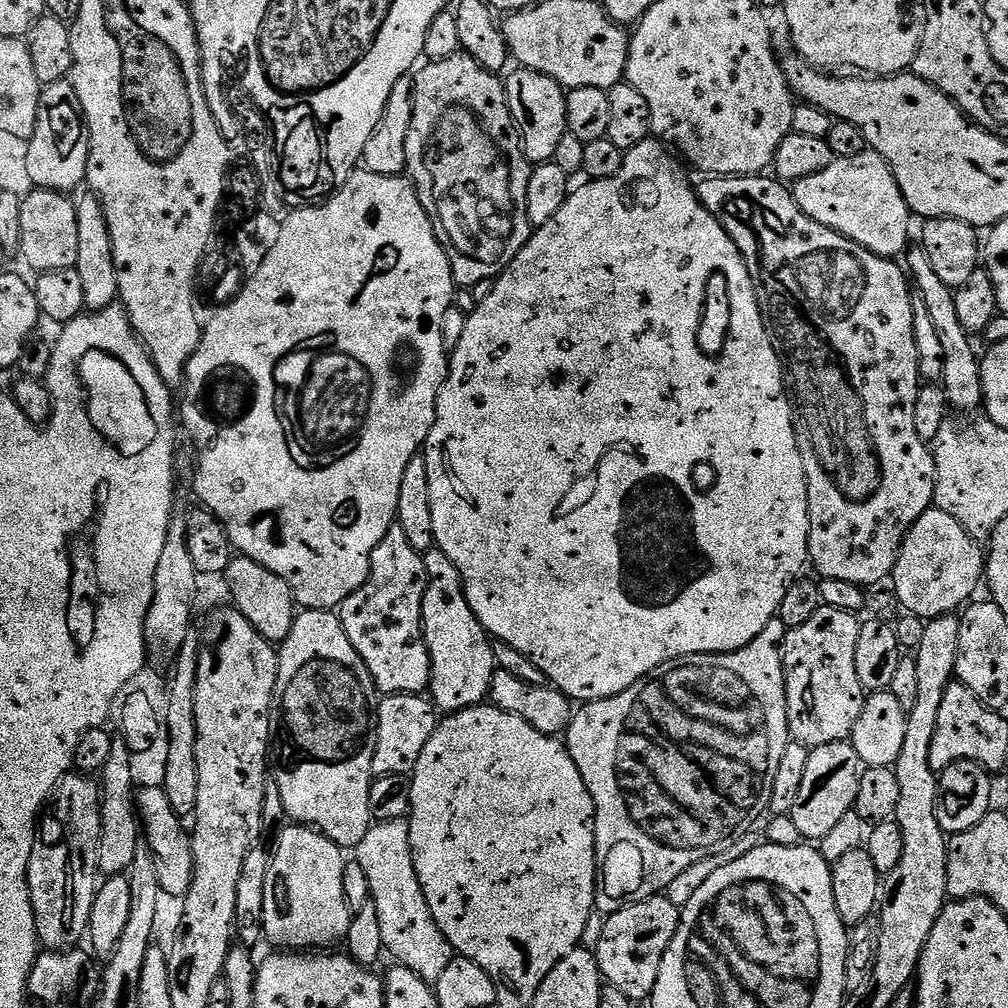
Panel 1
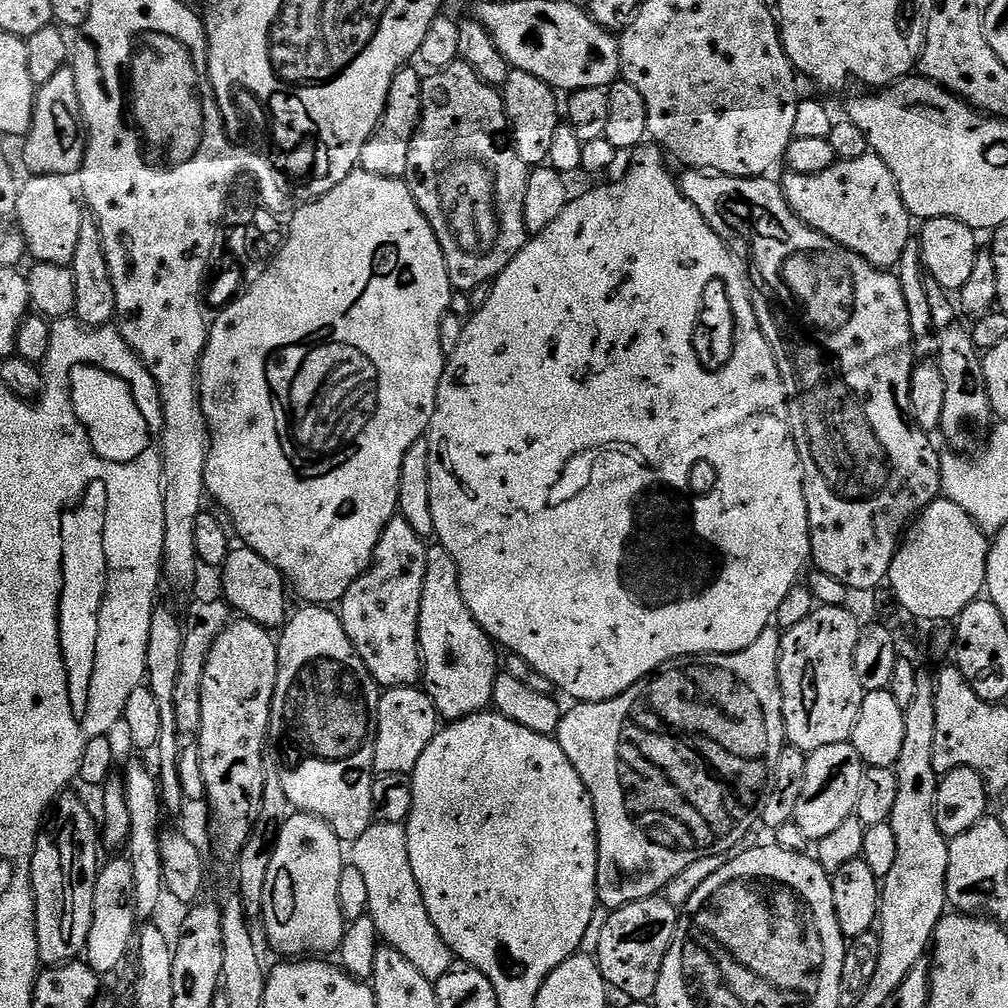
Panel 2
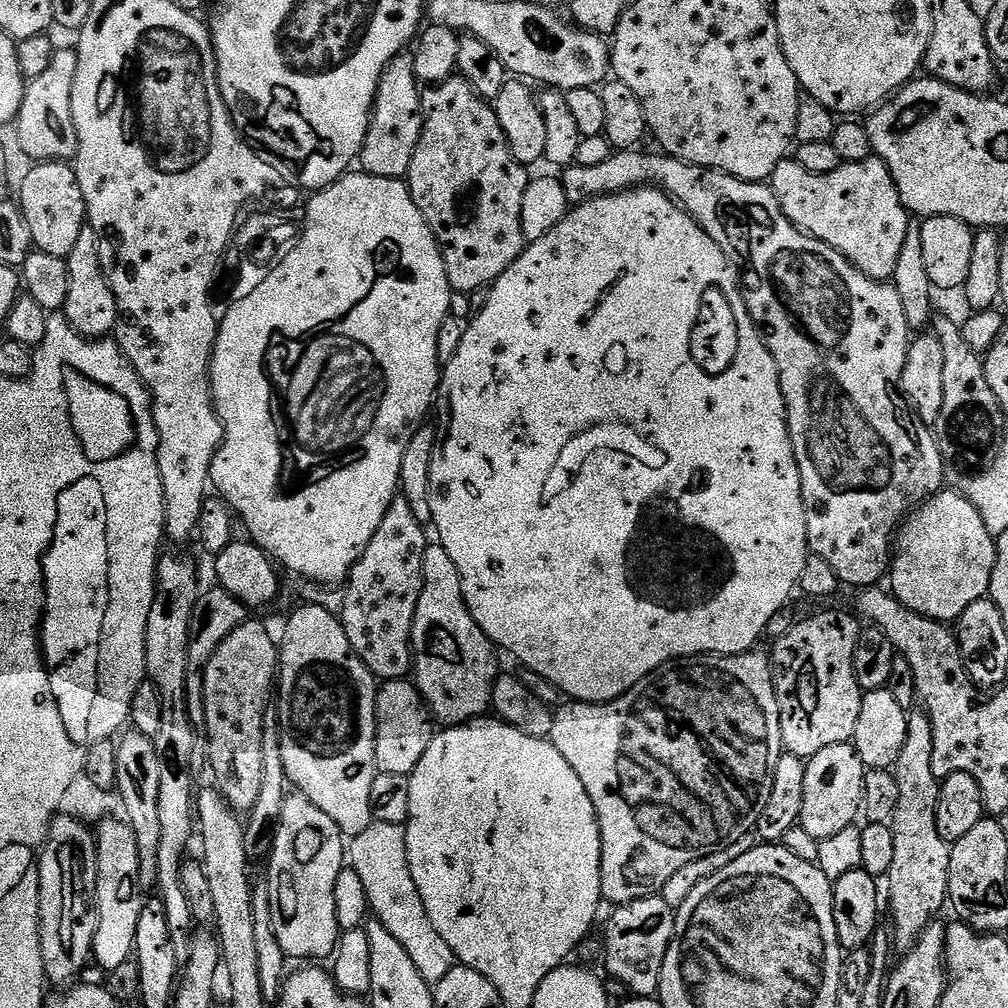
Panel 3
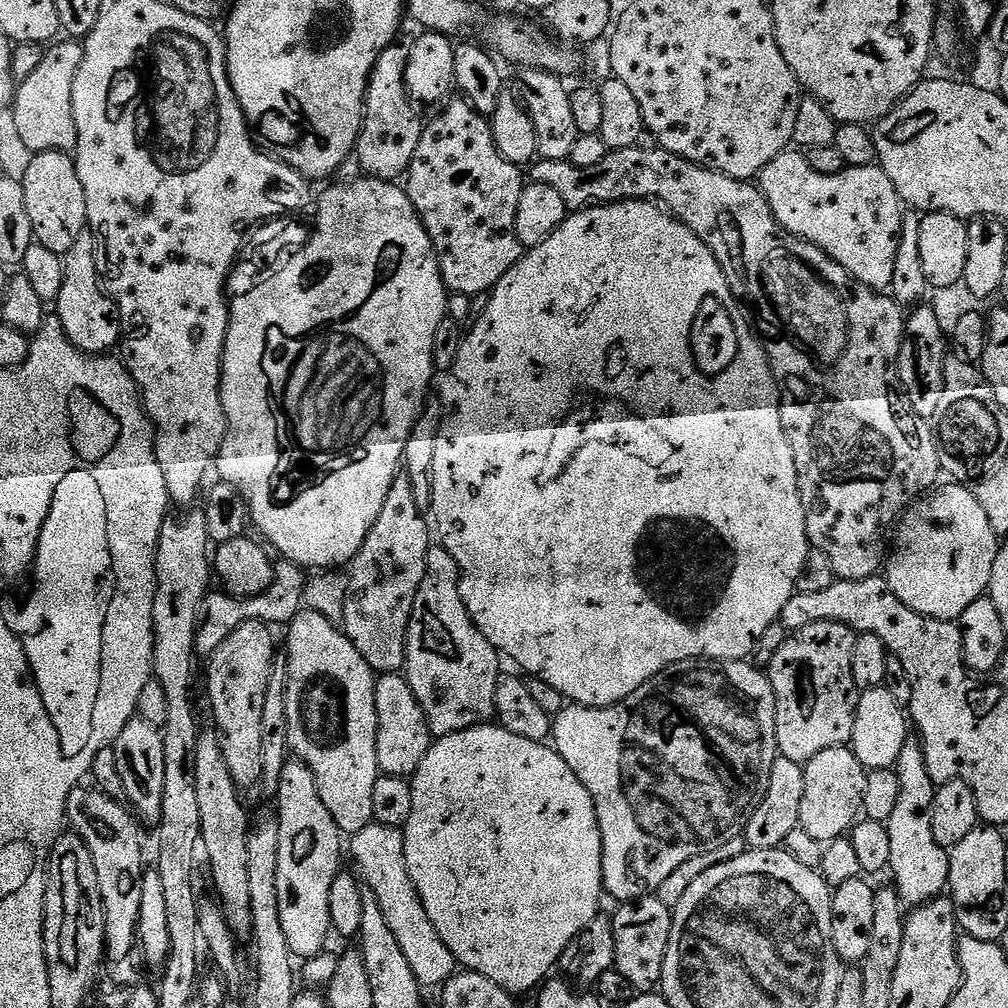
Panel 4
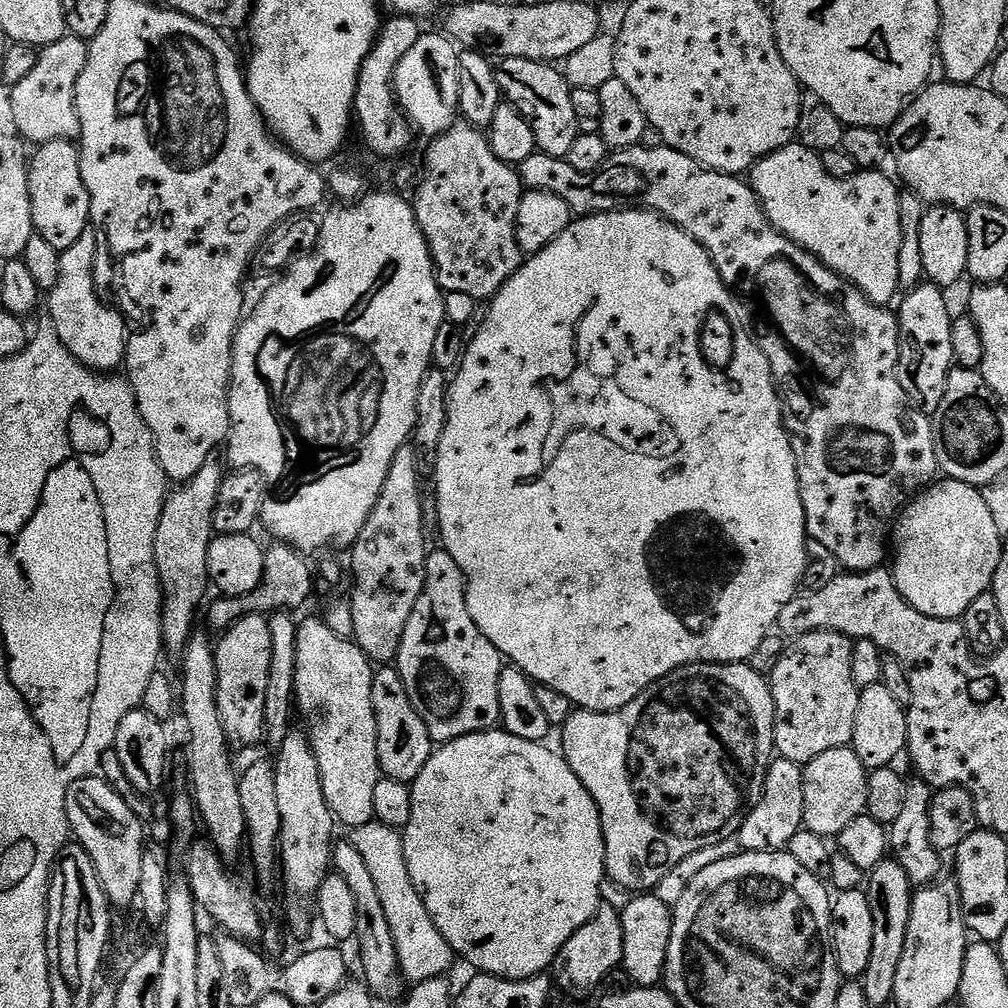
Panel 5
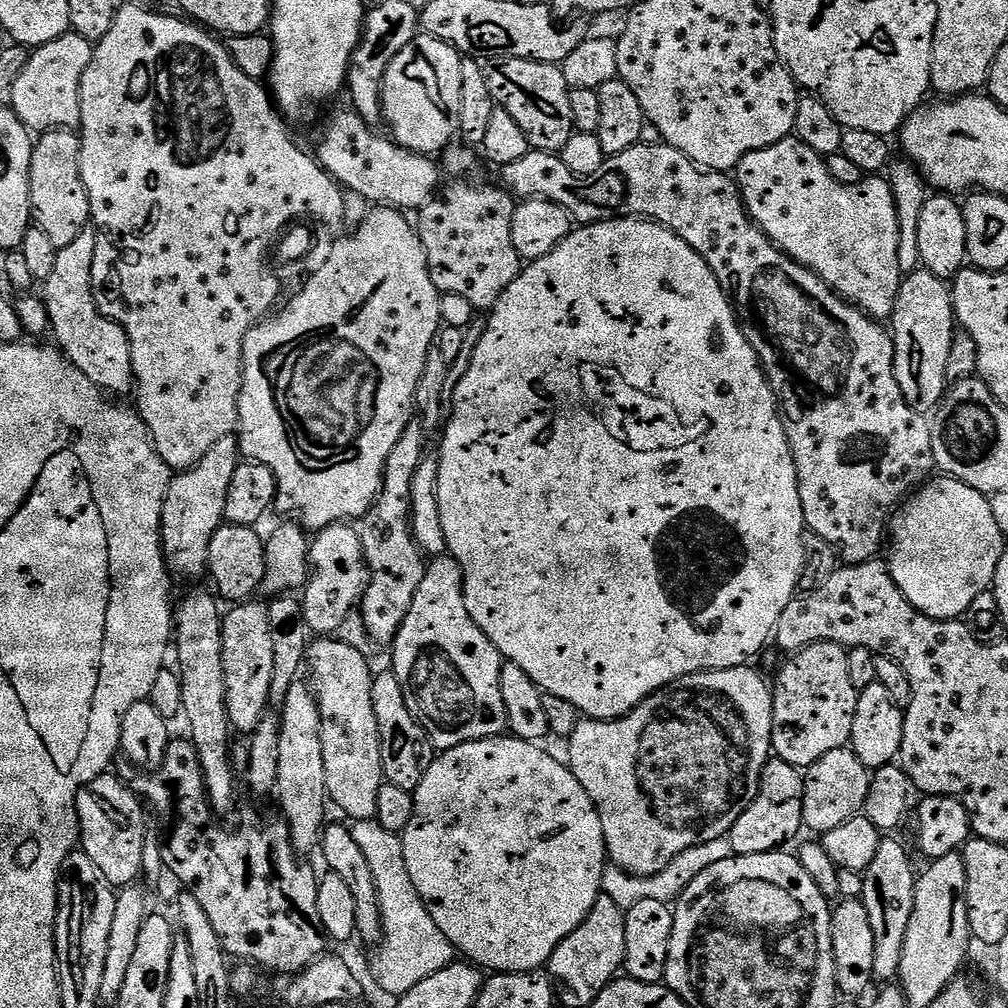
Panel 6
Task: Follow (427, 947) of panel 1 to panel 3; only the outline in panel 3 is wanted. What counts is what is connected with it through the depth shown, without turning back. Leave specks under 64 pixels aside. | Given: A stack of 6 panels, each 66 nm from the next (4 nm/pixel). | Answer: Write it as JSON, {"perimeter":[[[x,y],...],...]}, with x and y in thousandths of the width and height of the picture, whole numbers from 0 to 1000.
{"perimeter":[[[371,815],[359,827],[348,830],[347,840],[343,845],[347,859],[359,871],[359,879],[363,879],[363,891],[368,908],[407,946],[411,958],[415,958],[415,966],[423,970],[423,974],[433,977],[454,953],[446,938],[442,938],[438,927],[431,923],[431,915],[427,915],[427,907],[423,907],[423,899],[419,899],[419,887],[415,887],[415,879],[411,879],[411,867],[407,867],[407,855],[403,851],[403,827],[401,818],[387,815]]]}

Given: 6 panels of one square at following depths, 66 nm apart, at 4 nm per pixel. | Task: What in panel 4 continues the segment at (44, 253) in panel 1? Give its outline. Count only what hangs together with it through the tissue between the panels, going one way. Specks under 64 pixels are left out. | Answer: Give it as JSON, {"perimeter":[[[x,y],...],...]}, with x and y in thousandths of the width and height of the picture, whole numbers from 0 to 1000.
{"perimeter":[[[37,151],[23,180],[26,212],[30,212],[32,237],[35,241],[63,254],[77,240],[77,232],[87,226],[85,188],[77,181],[74,158],[66,151]]]}

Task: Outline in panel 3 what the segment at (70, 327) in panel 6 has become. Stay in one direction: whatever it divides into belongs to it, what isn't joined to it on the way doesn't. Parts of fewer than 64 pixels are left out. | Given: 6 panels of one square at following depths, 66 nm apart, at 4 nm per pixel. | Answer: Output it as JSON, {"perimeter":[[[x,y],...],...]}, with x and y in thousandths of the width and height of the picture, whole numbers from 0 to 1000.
{"perimeter":[[[89,224],[77,232],[77,241],[66,254],[69,268],[69,296],[62,307],[62,313],[71,320],[71,325],[84,335],[107,335],[115,328],[119,316],[119,309],[107,277],[103,275],[103,265],[99,259],[99,241],[95,229]]]}

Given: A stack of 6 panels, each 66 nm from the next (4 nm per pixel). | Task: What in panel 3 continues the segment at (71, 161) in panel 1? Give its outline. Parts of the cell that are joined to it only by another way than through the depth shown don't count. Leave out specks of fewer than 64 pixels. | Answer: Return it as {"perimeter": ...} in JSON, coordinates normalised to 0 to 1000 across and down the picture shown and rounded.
{"perimeter":[[[61,47],[50,60],[50,66],[40,76],[27,80],[24,101],[15,125],[26,149],[34,161],[67,161],[79,148],[77,129],[73,121],[71,94],[77,58],[70,47]]]}

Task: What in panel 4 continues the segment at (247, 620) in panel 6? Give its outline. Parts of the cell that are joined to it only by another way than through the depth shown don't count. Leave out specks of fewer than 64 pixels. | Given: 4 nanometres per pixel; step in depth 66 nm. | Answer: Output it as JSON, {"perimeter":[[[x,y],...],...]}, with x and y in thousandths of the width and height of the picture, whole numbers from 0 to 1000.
{"perimeter":[[[244,617],[216,641],[216,645],[205,656],[206,659],[206,698],[210,701],[210,710],[214,713],[213,725],[220,731],[224,760],[232,772],[235,782],[245,784],[249,778],[257,779],[260,774],[260,696],[264,696],[266,679],[270,676],[274,643],[270,640],[271,624],[265,619]]]}

